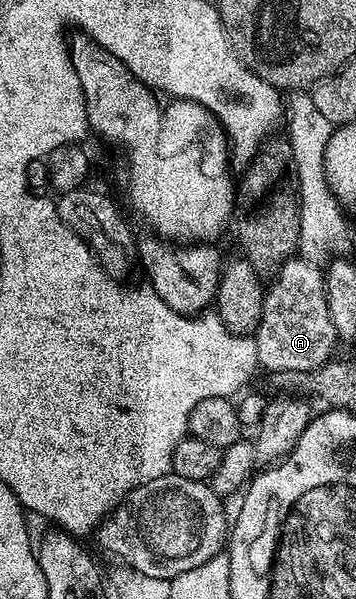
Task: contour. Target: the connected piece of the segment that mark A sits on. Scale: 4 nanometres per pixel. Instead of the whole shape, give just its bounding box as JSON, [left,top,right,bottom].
[253,256,339,375]

